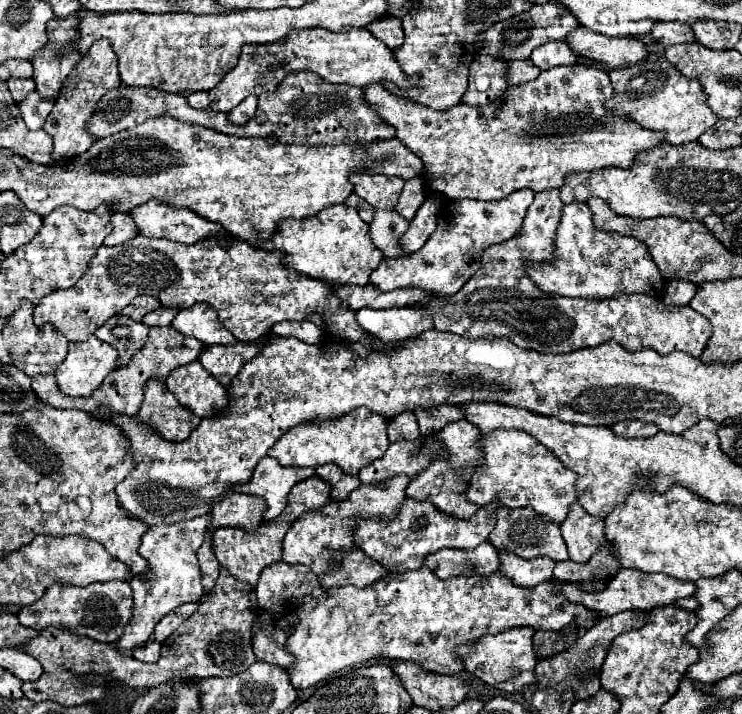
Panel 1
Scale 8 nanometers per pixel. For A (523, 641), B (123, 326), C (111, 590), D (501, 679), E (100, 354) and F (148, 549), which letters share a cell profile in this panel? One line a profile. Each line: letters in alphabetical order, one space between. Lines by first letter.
A D
B
C
E
F

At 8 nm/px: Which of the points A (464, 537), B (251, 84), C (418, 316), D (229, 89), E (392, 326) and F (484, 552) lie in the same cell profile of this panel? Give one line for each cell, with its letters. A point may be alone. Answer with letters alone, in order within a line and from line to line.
A
B D
C E
F

